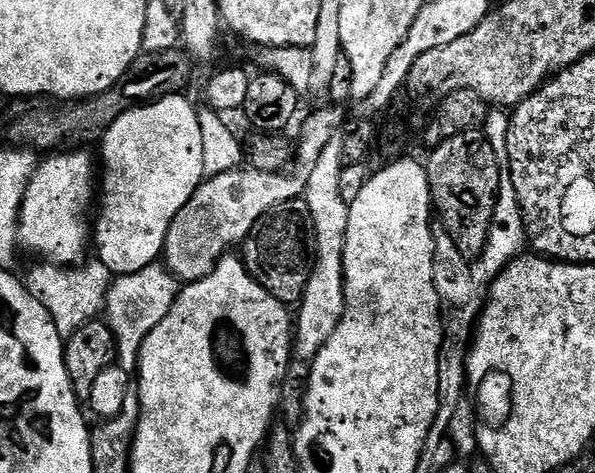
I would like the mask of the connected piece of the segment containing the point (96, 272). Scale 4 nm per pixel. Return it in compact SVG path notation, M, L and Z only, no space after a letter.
M91 258L74 267L57 266L46 262L37 265L39 266L25 276L28 292L47 310L62 337L72 336L102 313L105 298L115 281L115 275L100 259Z

